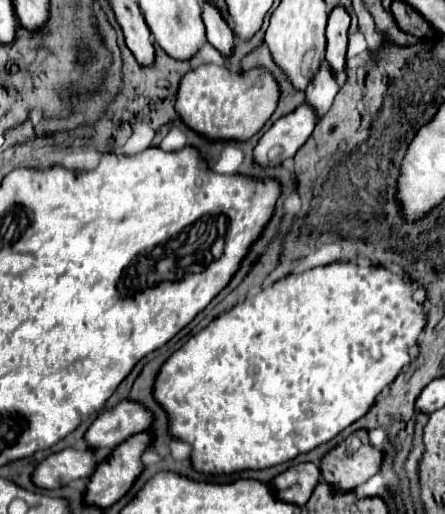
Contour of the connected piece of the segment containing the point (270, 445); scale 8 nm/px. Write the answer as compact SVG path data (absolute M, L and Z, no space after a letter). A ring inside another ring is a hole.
M340 261L340 263L332 263L332 265L318 265L318 267L306 269L306 271L298 273L298 275L286 275L284 279L278 279L278 281L274 281L274 283L262 287L254 297L246 299L244 303L234 305L228 313L222 313L220 317L216 317L206 329L202 329L198 335L194 335L184 347L180 347L180 349L178 349L178 351L176 351L176 353L174 353L174 355L172 355L162 367L160 367L160 373L158 373L158 379L156 379L156 389L154 389L154 397L164 405L164 409L166 409L168 415L170 415L170 433L172 433L176 439L188 441L188 443L194 447L194 451L192 451L192 463L194 463L194 467L196 467L198 471L212 473L212 475L234 473L234 471L242 471L242 469L264 469L264 467L280 465L280 463L286 463L286 461L290 461L290 459L294 459L294 457L298 457L298 455L302 455L302 453L312 451L314 447L318 447L318 445L322 445L322 443L328 443L332 437L336 437L338 433L342 433L348 425L352 425L354 421L358 421L360 417L364 417L364 415L370 411L370 407L374 405L374 401L376 401L376 397L380 395L380 391L382 391L390 381L394 381L396 375L398 375L404 367L410 365L410 361L412 361L412 353L410 353L410 349L412 349L412 347L418 347L418 337L420 337L420 333L422 333L424 327L426 327L424 303L416 303L412 295L414 295L412 281L406 279L404 275L392 271L390 267L384 267L384 265L368 265L368 267L364 267L364 269L358 269L358 265L352 263L352 261Z

